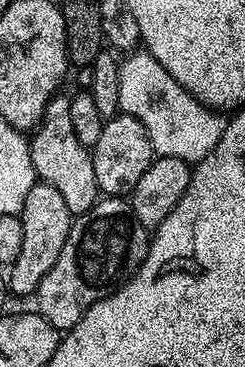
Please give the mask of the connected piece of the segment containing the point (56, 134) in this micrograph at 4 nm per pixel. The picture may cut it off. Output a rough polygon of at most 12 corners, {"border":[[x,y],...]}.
{"border":[[56,94],[31,132],[37,180],[73,217],[101,198],[89,148]]}

